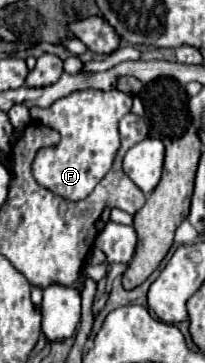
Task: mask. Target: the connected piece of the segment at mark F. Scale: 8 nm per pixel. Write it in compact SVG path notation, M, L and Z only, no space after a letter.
M97 89L75 91L51 107L31 107L31 117L59 131L61 141L53 147L43 147L37 151L33 161L33 175L39 185L53 191L59 197L69 201L85 199L91 189L107 175L111 169L113 157L119 149L119 131L117 123L123 115L131 111L131 95L117 89L103 93Z

